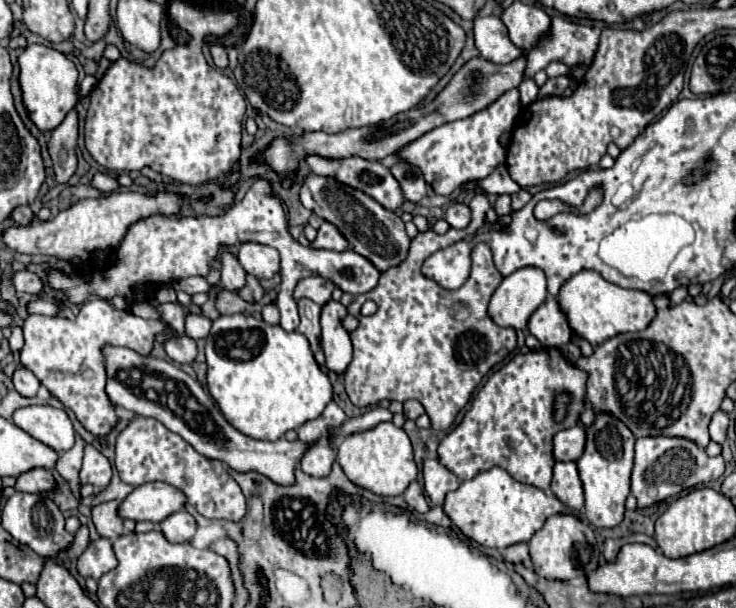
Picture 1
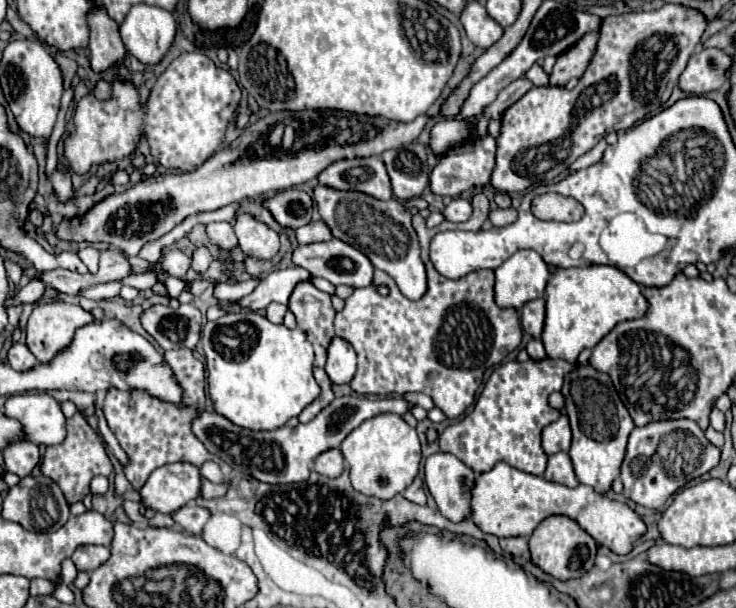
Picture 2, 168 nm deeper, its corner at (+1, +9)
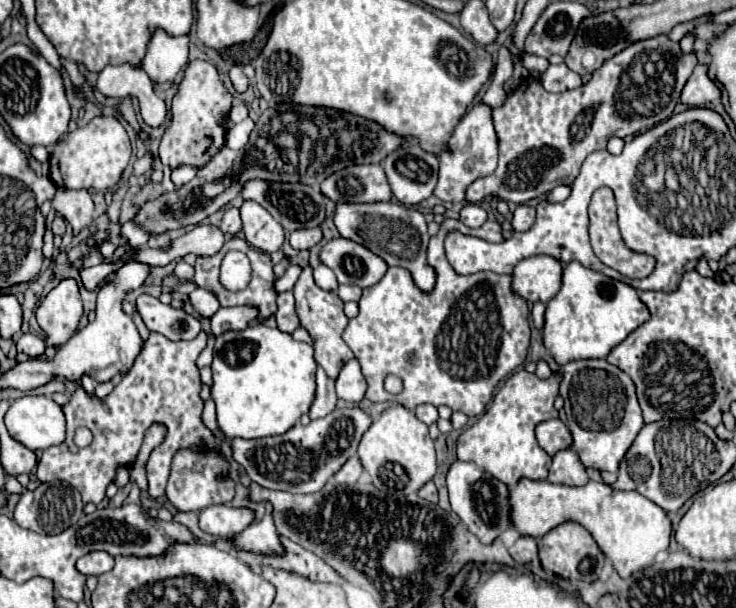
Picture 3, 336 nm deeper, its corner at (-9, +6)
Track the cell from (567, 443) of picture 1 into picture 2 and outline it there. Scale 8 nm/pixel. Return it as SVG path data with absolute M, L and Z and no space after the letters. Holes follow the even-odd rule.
M562 414L556 422L548 424L542 430L542 450L546 454L556 454L560 450L568 450L570 448L570 426L568 426L568 416Z

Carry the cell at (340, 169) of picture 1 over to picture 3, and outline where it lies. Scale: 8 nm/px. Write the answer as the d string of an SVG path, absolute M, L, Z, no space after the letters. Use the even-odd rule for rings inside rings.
M350 165L322 181L322 193L334 203L390 201L392 189L382 165Z

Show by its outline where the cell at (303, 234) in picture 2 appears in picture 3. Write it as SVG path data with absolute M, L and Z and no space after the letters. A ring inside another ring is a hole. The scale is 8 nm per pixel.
M316 227L316 229L300 229L300 231L294 231L290 235L290 245L294 249L310 249L314 245L318 245L322 241L322 229Z

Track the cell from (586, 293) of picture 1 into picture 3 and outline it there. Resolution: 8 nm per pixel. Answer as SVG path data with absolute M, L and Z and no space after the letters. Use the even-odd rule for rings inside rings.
M572 261L570 265L564 265L560 291L548 301L544 345L558 365L566 365L574 359L606 357L614 345L622 343L638 325L646 323L648 319L650 311L640 301L634 287Z

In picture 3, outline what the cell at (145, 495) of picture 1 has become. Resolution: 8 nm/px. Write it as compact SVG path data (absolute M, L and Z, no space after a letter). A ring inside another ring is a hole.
M180 449L172 461L172 473L168 479L166 497L178 511L200 511L210 505L230 503L234 499L234 485L236 483L232 479L228 479L228 481L216 479L218 473L226 473L226 471L228 471L228 463L224 461L222 455L194 453L190 449Z

